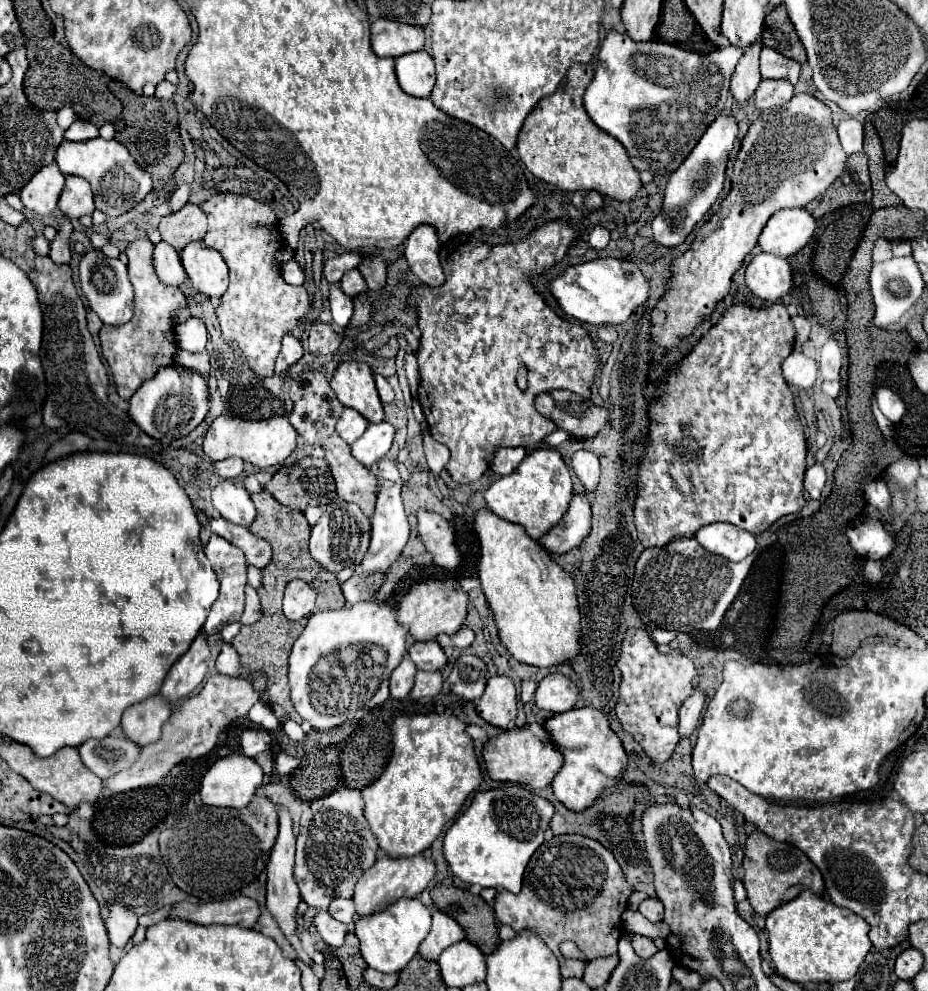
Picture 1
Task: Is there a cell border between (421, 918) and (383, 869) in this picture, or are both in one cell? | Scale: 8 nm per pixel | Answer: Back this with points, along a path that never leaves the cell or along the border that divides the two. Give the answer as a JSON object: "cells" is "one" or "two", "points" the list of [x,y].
{"cells":"two","points":[[358,916],[369,916],[371,913],[382,911],[403,897],[417,898]]}

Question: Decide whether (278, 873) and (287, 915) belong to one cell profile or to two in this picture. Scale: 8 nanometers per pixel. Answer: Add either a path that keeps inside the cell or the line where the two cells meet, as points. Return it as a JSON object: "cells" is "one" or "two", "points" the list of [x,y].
{"cells":"one","points":[[286,914]]}

